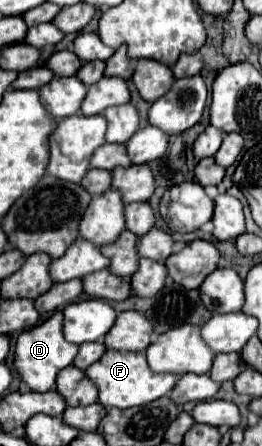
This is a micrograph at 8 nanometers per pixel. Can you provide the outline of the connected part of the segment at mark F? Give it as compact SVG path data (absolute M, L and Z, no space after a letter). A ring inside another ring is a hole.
M106 351L100 361L96 361L94 365L90 365L90 369L86 369L86 375L98 385L98 391L100 391L98 401L102 405L106 405L106 409L112 409L112 407L128 409L128 407L136 407L136 405L146 405L150 401L156 401L156 399L168 395L178 381L178 375L154 373L146 363L144 351L136 351L136 353Z

